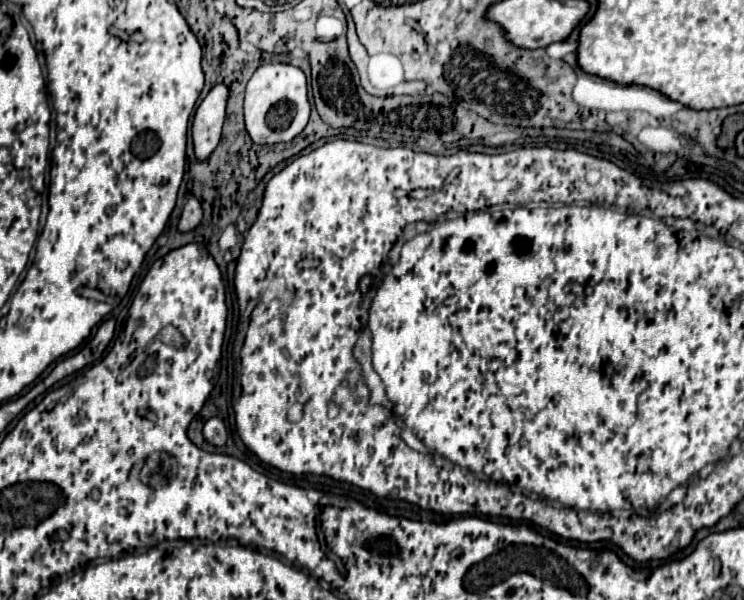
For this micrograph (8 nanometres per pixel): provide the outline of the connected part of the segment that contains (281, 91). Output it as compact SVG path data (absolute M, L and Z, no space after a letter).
M264 64L246 84L244 98L244 118L246 130L256 144L290 142L308 124L310 102L306 96L306 76L300 68L292 64Z

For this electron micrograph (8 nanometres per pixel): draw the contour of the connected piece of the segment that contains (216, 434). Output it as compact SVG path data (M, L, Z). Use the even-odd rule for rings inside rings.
M210 418L206 424L204 424L204 438L214 444L214 446L224 446L226 444L226 428L224 428L224 422L220 418Z

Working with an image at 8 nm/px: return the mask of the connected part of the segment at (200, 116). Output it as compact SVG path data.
M216 84L194 114L192 138L198 160L206 160L220 142L228 96L230 96L228 88L224 84Z

